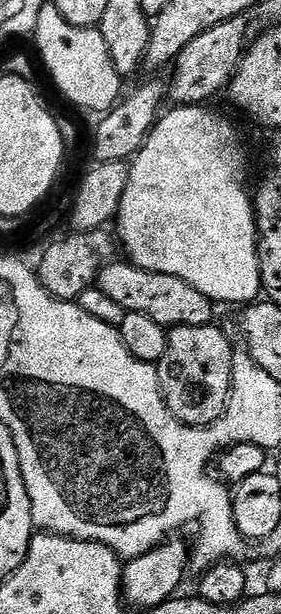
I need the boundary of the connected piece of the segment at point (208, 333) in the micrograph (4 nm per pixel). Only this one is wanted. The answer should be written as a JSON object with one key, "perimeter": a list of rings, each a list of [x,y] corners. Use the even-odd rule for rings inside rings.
{"perimeter":[[[214,323],[171,327],[167,330],[166,336],[168,337],[168,349],[164,349],[164,357],[160,357],[160,361],[156,365],[158,368],[158,388],[162,390],[166,408],[170,410],[172,417],[176,417],[181,423],[187,423],[189,427],[210,427],[226,412],[226,403],[230,400],[230,382],[232,381],[232,361],[234,360],[234,352],[236,350],[235,344],[230,344],[229,337]]]}

